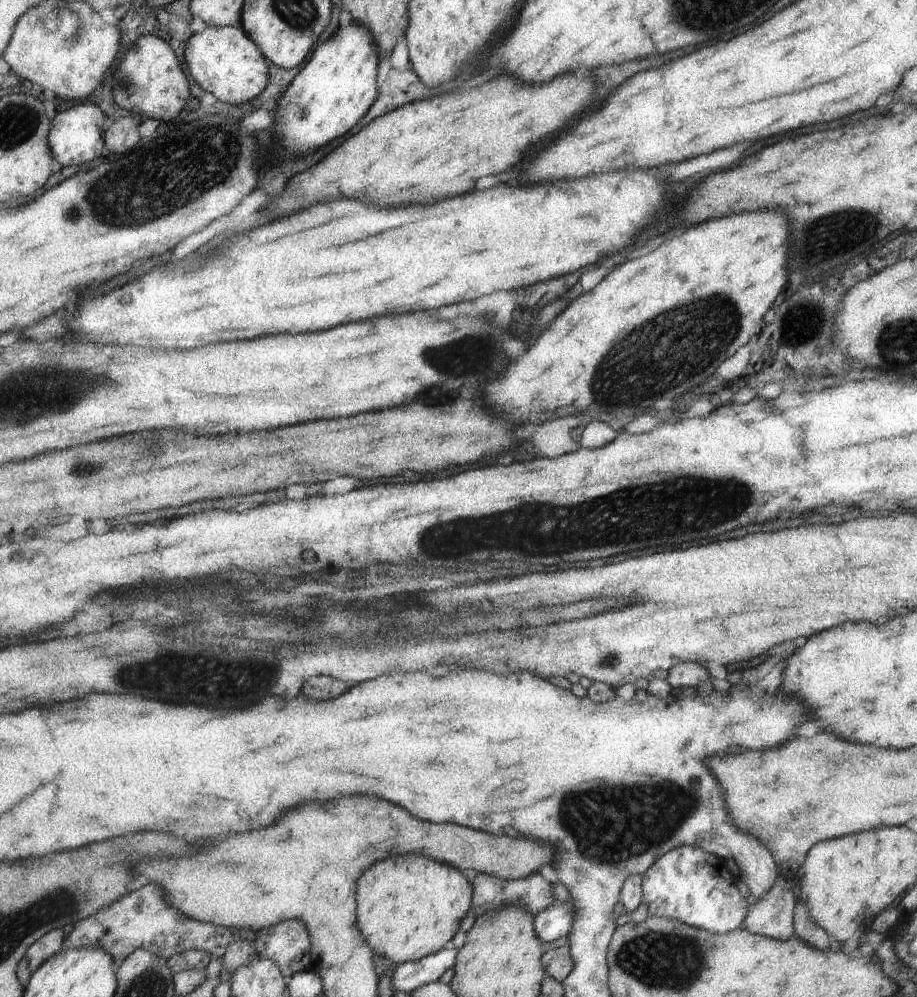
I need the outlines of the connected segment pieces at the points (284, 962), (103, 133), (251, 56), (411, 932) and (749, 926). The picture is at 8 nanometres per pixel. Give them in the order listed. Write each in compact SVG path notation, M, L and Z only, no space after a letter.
M285 920L257 932L255 948L261 960L275 960L285 976L293 976L307 966L311 938L303 920Z
M77 104L67 112L59 112L55 116L55 126L51 130L51 148L55 152L55 160L65 166L77 166L99 158L107 148L107 130L101 126L105 124L105 112L97 104Z
M211 26L195 34L187 44L187 70L195 82L229 106L253 102L271 84L271 62L243 26Z
M421 854L389 856L385 862L373 864L359 878L357 886L359 886L357 892L359 926L363 930L363 936L367 936L369 944L375 948L375 954L381 954L383 958L397 964L417 962L423 960L425 956L441 952L443 946L457 932L461 932L461 924L471 912L473 898L475 898L475 884L469 882L469 878L461 872L461 868Z
M777 878L777 882L765 892L759 900L755 900L745 918L741 928L751 934L787 940L795 934L793 914L795 914L797 898L791 892L791 882L787 878Z

